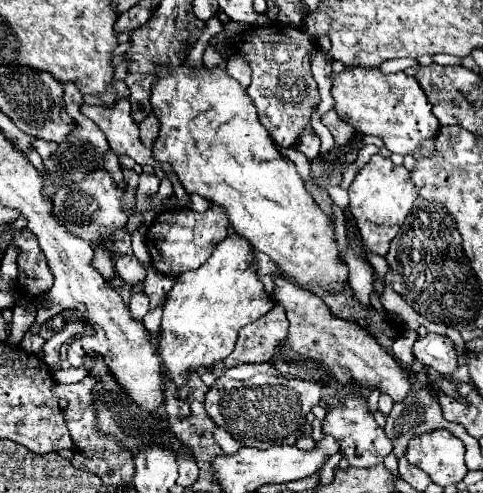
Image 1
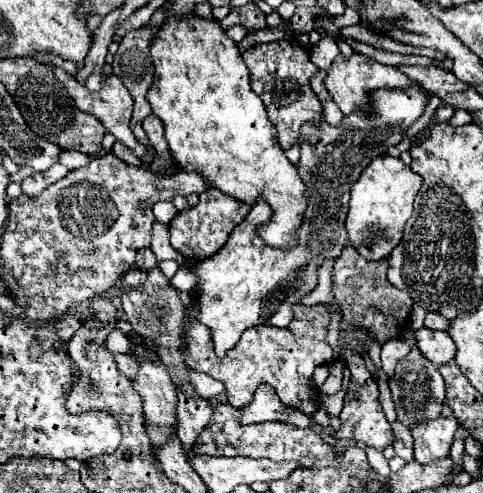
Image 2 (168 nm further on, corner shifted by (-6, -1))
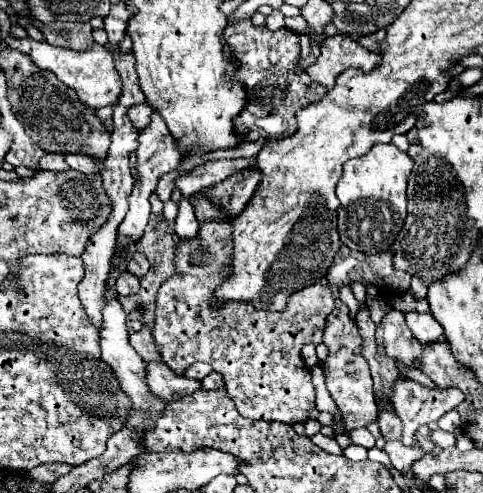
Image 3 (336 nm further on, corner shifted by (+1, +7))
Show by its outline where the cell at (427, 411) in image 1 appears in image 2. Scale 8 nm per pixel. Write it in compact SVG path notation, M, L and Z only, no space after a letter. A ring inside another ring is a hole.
M412 348L406 358L402 358L396 366L396 376L390 382L392 400L396 404L398 422L412 428L412 424L420 424L424 420L436 420L442 414L442 404L446 400L444 380L438 372L438 366L422 356L418 348Z

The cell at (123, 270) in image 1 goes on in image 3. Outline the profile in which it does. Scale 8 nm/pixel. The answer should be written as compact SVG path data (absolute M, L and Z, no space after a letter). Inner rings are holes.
M123 272L123 274L117 278L117 282L115 282L115 290L117 290L117 294L121 294L121 296L135 294L137 288L139 288L139 278L133 276L133 274L129 274L129 272Z

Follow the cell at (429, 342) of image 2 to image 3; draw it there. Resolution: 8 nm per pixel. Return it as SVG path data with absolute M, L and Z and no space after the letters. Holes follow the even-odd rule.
M409 312L409 314L407 314L407 324L409 324L413 336L417 336L417 340L421 340L421 344L437 342L437 340L443 338L441 326L437 324L437 320L433 320L431 314Z

